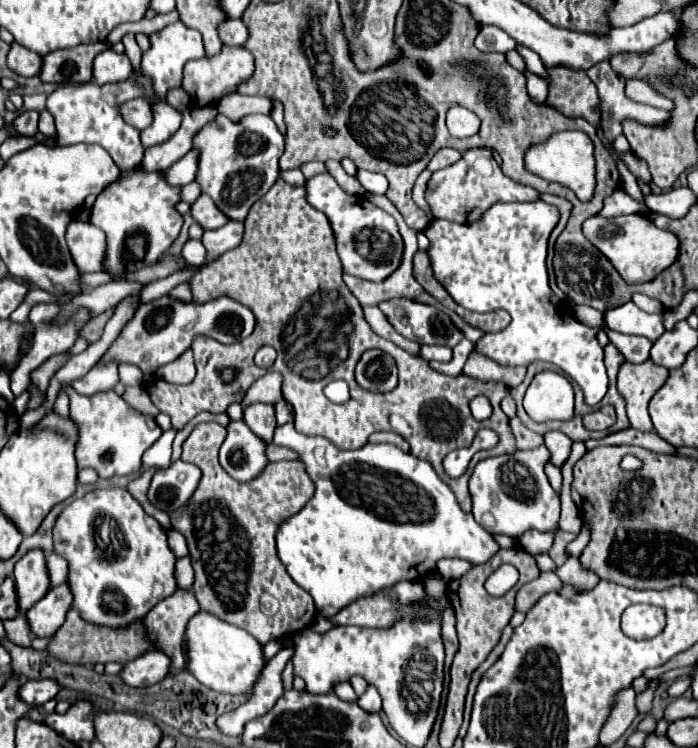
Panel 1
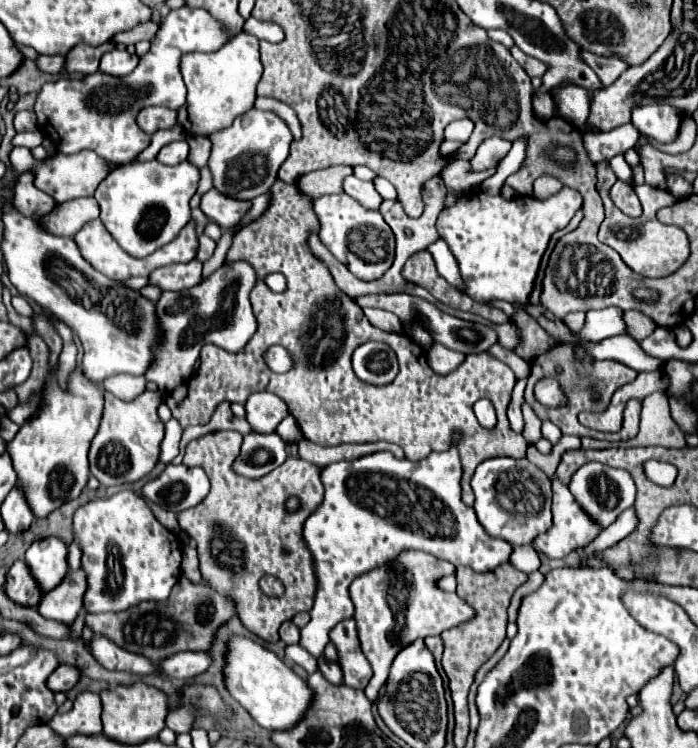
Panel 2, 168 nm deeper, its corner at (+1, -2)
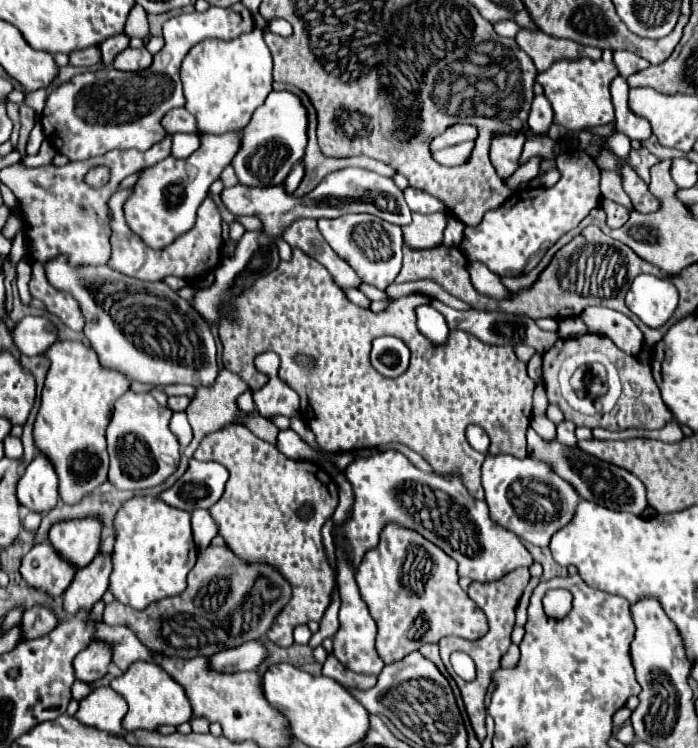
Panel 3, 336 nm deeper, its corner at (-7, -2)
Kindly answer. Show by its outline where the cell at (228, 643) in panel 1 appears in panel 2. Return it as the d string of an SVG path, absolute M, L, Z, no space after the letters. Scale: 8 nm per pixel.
M229 635L227 639L223 681L231 697L241 703L261 727L269 731L293 727L303 717L311 701L311 689L283 659L243 635Z

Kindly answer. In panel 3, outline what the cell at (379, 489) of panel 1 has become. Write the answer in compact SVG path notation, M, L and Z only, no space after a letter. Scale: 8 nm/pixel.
M395 449L383 451L369 459L355 459L345 469L345 475L353 485L355 503L353 503L351 519L341 527L337 539L349 551L349 559L351 559L353 567L357 567L359 561L363 559L363 555L379 543L379 533L387 523L399 523L401 527L419 531L423 537L427 537L429 541L439 545L447 555L451 555L459 563L461 577L469 577L473 581L481 581L481 583L497 581L497 579L505 577L509 571L515 571L517 567L533 565L533 557L525 549L521 539L517 539L517 535L513 535L513 531L505 531L505 527L501 527L499 523L493 523L487 503L473 499L469 495L469 491L465 491L465 487L457 475L441 477L439 473L433 473L433 475L425 473L425 471L417 469L403 453L399 453Z

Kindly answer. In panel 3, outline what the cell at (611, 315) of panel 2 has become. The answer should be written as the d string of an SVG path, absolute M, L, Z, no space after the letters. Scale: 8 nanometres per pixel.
M569 151L569 153L561 153L557 157L557 165L559 165L559 171L561 171L561 179L555 187L527 187L527 189L517 189L511 199L507 199L501 207L497 209L491 209L485 213L483 221L475 227L465 227L465 235L467 235L467 241L461 243L461 249L463 253L467 255L469 261L481 261L485 263L495 275L499 277L517 277L517 275L523 275L527 271L531 271L539 261L541 257L545 255L545 251L561 237L565 235L567 231L575 229L587 215L591 209L595 209L599 205L599 199L601 199L601 191L599 191L599 177L601 177L601 171L599 167L595 165L595 161L585 153L585 151Z

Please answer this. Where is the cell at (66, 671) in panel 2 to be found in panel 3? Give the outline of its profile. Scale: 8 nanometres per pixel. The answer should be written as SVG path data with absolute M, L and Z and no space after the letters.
M91 641L87 649L83 649L75 657L75 677L85 683L93 683L107 673L107 665L111 663L111 647L103 641Z

